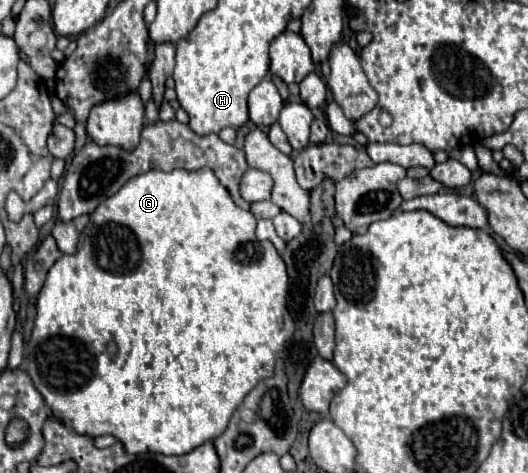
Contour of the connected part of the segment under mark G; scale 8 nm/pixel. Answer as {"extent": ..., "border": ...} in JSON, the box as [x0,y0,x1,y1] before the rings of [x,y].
{"extent":[27,167,295,455],"border":[[[205,167],[201,171],[175,169],[171,173],[149,171],[129,179],[115,195],[105,199],[91,215],[89,225],[83,229],[75,255],[63,255],[47,275],[47,281],[37,297],[37,317],[29,339],[29,365],[27,373],[35,389],[43,395],[53,415],[79,435],[117,437],[127,453],[161,453],[161,455],[185,455],[201,443],[213,441],[227,429],[229,417],[243,403],[245,395],[265,377],[273,375],[273,367],[279,351],[295,331],[293,317],[287,311],[289,277],[285,263],[271,241],[257,241],[257,219],[237,207],[229,191],[219,183],[215,173]]]}

